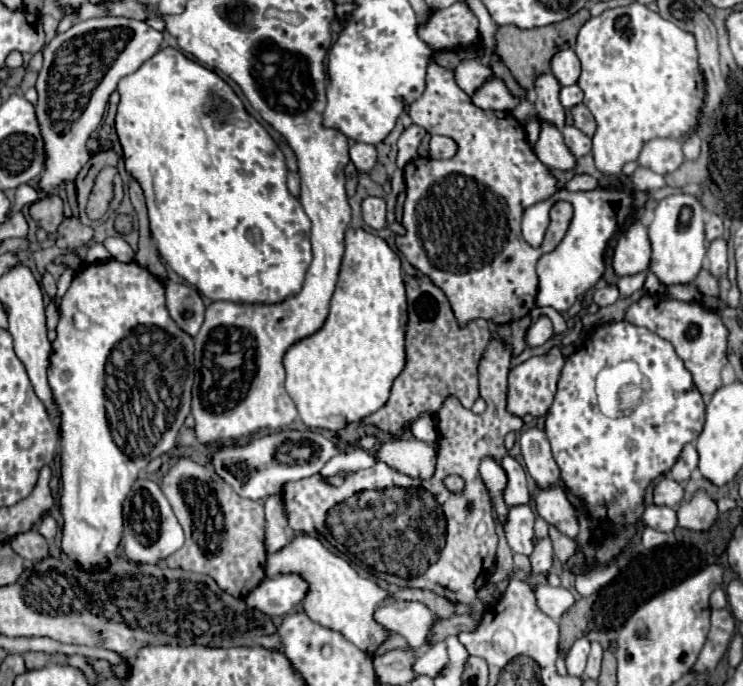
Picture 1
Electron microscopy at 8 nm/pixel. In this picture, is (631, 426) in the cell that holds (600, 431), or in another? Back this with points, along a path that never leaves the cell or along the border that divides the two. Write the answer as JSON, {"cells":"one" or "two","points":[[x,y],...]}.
{"cells":"one","points":[[597,439]]}

